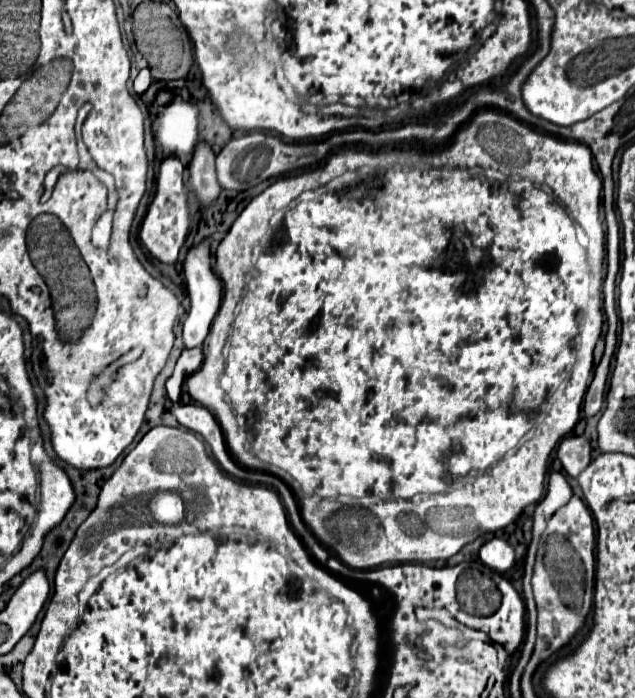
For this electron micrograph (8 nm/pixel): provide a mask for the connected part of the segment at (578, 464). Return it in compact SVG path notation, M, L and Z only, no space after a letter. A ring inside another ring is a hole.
M569 436L561 442L557 458L561 460L565 472L577 478L581 470L591 462L591 444L587 442L585 436Z

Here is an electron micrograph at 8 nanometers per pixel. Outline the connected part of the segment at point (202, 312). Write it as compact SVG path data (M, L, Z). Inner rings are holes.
M203 240L201 244L193 246L187 252L187 258L185 258L185 264L183 264L185 278L187 278L189 300L191 300L191 310L189 310L189 314L183 322L183 344L185 344L185 348L197 348L197 346L203 344L203 340L209 332L211 320L215 318L215 314L219 310L219 304L221 304L221 282L215 276L215 272L211 270L209 246L211 246L211 240Z

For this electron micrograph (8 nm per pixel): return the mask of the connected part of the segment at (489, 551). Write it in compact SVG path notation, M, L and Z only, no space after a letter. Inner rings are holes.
M491 538L481 546L479 558L491 570L503 574L515 564L515 550L503 538Z

